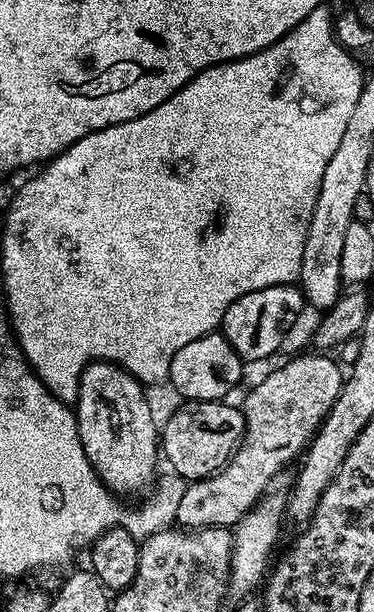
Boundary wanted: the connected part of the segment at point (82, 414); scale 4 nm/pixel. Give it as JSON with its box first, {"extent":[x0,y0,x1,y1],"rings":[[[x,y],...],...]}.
{"extent":[75,360,159,495],"rings":[[[93,360],[81,373],[75,402],[79,439],[83,443],[83,451],[89,462],[93,464],[93,470],[96,471],[102,486],[114,495],[141,492],[144,494],[154,484],[159,473],[157,471],[159,425],[158,422],[157,425],[153,422],[153,409],[149,406],[145,393],[147,393],[146,386],[136,381],[127,370],[110,361]]]}

